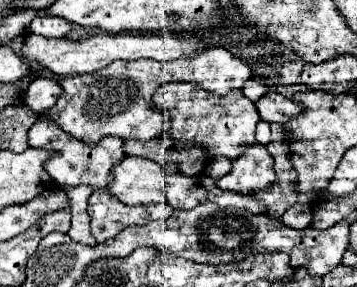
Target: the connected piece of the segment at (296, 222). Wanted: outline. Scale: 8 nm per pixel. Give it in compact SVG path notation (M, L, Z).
M297 202L297 204L293 204L293 206L283 214L281 220L283 220L287 226L291 226L291 228L305 228L305 226L311 224L313 214L311 214L311 208L309 208L307 204Z

